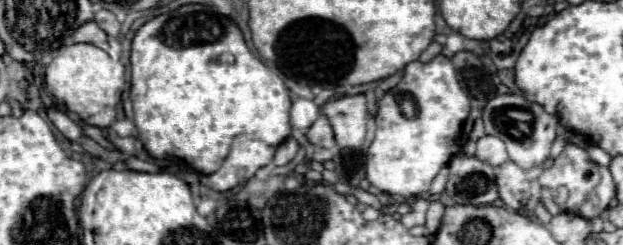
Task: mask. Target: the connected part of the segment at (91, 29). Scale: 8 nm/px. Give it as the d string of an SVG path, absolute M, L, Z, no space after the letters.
M94 21L78 27L78 31L74 31L74 35L72 35L72 41L74 43L92 43L102 49L108 47L108 35Z

